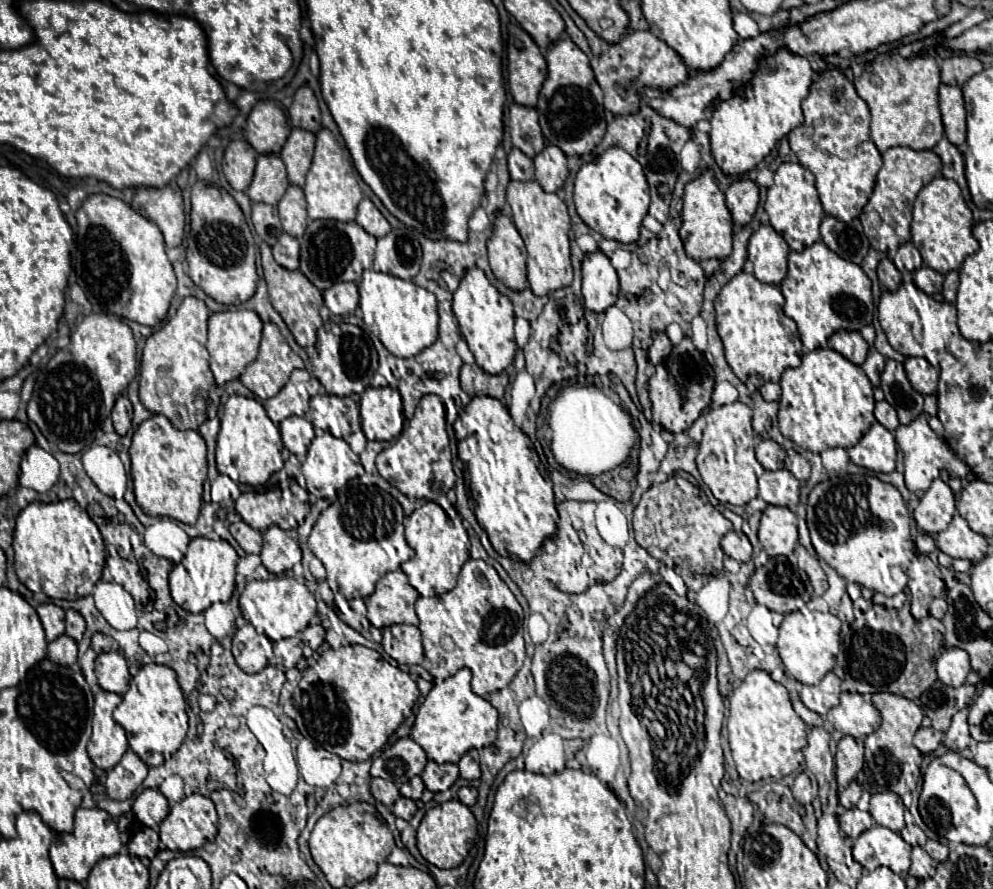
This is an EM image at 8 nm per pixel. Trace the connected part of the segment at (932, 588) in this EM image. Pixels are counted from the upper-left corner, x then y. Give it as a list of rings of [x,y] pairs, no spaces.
[[[915,555],[909,565],[909,597],[911,615],[921,621],[929,615],[929,605],[935,597],[945,597],[945,581],[941,579],[939,563],[933,563],[929,555]]]

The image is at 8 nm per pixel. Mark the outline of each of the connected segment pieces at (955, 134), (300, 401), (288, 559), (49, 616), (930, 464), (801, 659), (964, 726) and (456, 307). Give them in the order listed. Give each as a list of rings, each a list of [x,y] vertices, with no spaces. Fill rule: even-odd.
[[[941,85],[939,87],[939,109],[945,125],[947,139],[961,147],[965,143],[965,105],[959,87]]]
[[[295,371],[289,383],[271,399],[263,403],[269,419],[279,425],[289,415],[305,415],[309,409],[309,393],[305,389],[305,379],[309,379],[307,371]]]
[[[269,527],[263,533],[263,549],[261,549],[261,561],[267,567],[269,573],[281,575],[293,565],[301,561],[301,549],[295,539],[291,539],[283,529]]]
[[[45,603],[45,605],[39,605],[37,607],[37,615],[43,623],[43,629],[45,629],[45,635],[47,635],[47,641],[53,641],[57,637],[61,637],[65,633],[65,611],[53,603]]]
[[[921,415],[919,419],[915,419],[915,423],[907,425],[907,427],[899,427],[895,431],[895,439],[897,439],[897,445],[903,453],[903,463],[905,463],[905,485],[911,493],[921,493],[921,491],[927,491],[927,487],[931,485],[933,479],[939,477],[939,473],[945,469],[949,471],[949,475],[953,477],[959,477],[961,481],[969,479],[969,471],[963,463],[959,463],[951,451],[951,447],[947,447],[945,439],[941,439],[927,423],[927,417]]]
[[[799,609],[787,613],[779,627],[779,641],[777,641],[777,651],[783,659],[787,675],[805,685],[817,685],[835,667],[835,657],[841,649],[839,631],[841,631],[841,619],[833,613],[821,613],[821,611],[801,613]]]
[[[971,703],[953,717],[951,727],[949,727],[949,731],[945,733],[945,745],[947,745],[949,749],[953,749],[953,751],[957,751],[957,749],[967,749],[969,743],[971,743],[969,723],[967,723],[969,707],[971,707]]]
[[[469,269],[459,283],[459,289],[453,293],[453,313],[459,321],[463,339],[467,341],[471,353],[475,355],[475,363],[485,373],[491,375],[503,373],[513,363],[517,351],[517,343],[513,337],[515,315],[511,301],[489,283],[489,279],[481,269]]]

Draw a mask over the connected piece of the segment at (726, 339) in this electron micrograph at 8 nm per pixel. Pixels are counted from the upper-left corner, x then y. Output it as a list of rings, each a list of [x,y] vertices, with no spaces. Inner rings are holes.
[[[741,271],[717,295],[717,331],[725,345],[725,359],[733,373],[751,389],[761,389],[765,383],[779,383],[781,373],[801,365],[803,343],[797,325],[783,313],[785,297],[777,285],[757,281],[751,273]]]

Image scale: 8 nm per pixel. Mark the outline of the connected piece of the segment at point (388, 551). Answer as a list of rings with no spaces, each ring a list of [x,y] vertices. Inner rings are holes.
[[[357,479],[347,483],[337,495],[337,501],[331,503],[317,519],[311,535],[309,535],[309,549],[315,553],[315,557],[325,565],[327,575],[335,573],[339,591],[347,599],[357,597],[369,597],[375,591],[375,583],[379,577],[383,577],[389,571],[395,571],[403,561],[411,559],[415,551],[407,545],[403,537],[403,509],[401,505],[383,489],[371,485],[363,485]]]

